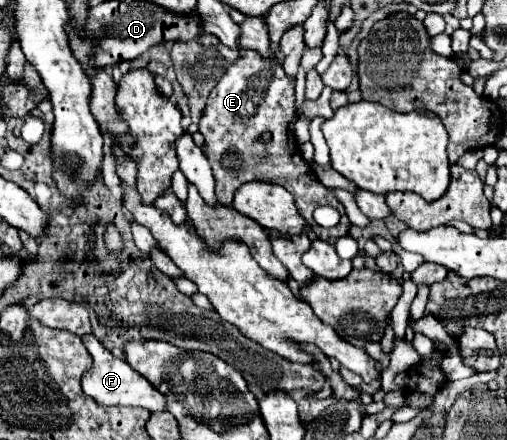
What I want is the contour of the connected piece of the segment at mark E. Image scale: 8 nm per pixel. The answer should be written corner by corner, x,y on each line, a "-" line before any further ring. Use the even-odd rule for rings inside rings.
253,49
241,51
239,59
225,71
221,81
207,97
205,113
199,121
199,133
205,137
203,153
211,163
213,177
217,181
217,203
231,207
233,195
239,185
249,181
265,181
285,187
293,197
301,217
315,229
315,235
331,245
341,235
349,233
349,219
345,207
339,203
335,193
313,177
311,167
301,159
299,143
293,133
293,123
297,121
295,109
295,79
287,77
283,67
275,61
265,61
261,53
-
271,131
271,143
259,143
259,137
-
319,205
331,205
341,213
341,223
337,227
325,229
313,221
313,211

